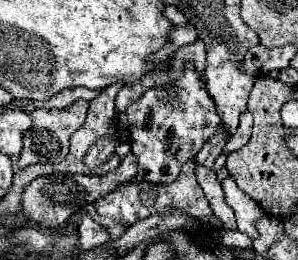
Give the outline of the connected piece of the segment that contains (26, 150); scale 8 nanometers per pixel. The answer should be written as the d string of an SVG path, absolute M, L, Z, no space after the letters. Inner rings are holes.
M78 100L64 110L58 110L58 108L34 110L32 112L32 126L30 126L30 130L26 130L26 142L24 142L24 148L22 148L20 158L18 158L18 168L26 168L26 166L38 164L38 162L40 164L62 162L68 154L68 140L82 126L82 122L86 118L86 112L88 112L88 102L86 100Z

